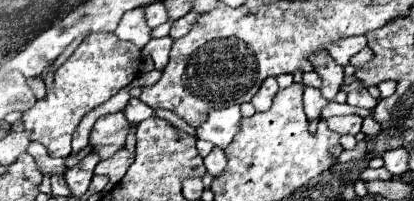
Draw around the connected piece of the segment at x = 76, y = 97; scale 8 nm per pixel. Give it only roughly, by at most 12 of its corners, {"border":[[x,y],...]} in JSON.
{"border":[[90,33],[22,115],[52,157],[82,117],[138,77],[142,53]]}

